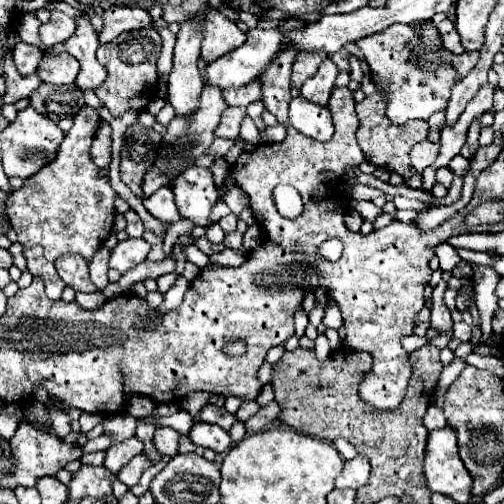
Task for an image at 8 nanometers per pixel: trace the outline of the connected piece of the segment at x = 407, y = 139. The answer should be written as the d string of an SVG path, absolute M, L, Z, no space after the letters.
M376 92L372 96L368 96L368 98L364 98L360 104L356 104L356 112L358 112L358 118L360 118L360 128L356 132L356 140L358 140L366 160L372 162L378 168L398 172L405 179L405 184L410 188L424 190L422 174L412 171L410 150L414 148L414 144L426 140L428 122L408 122L404 126L394 126L392 122L388 122L384 118L384 100Z

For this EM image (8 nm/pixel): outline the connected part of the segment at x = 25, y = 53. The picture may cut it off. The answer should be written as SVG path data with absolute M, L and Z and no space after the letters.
M16 42L12 48L12 60L20 74L34 74L42 58L42 50L24 42Z

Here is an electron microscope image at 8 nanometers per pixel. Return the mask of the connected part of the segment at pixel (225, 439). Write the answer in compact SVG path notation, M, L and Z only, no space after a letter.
M194 422L192 430L188 432L188 438L192 440L192 444L202 446L202 448L210 448L214 452L228 452L232 448L230 434L216 424Z

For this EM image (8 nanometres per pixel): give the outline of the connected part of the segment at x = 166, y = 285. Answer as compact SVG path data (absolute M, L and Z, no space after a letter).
M175 272L165 274L156 279L157 290L165 294L176 282L178 276Z

